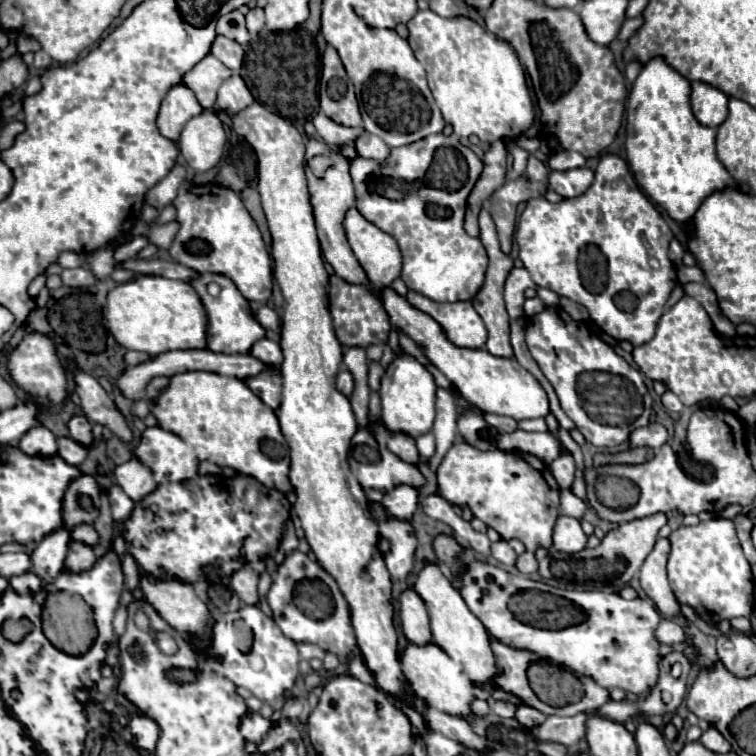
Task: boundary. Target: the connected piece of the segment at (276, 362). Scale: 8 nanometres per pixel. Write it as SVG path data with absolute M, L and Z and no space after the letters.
M267 337L261 339L261 341L257 341L251 347L251 355L257 357L257 359L261 359L269 367L275 367L275 369L279 369L281 363L283 363L283 353L281 353L279 343L275 343L275 341L267 339Z

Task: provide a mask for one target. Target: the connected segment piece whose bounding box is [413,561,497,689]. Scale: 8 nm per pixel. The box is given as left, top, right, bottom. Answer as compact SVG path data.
M425 561L423 569L417 573L417 579L413 583L413 589L425 601L425 607L429 611L431 633L433 633L435 645L439 645L451 659L459 661L465 667L465 671L469 673L471 681L479 683L485 689L491 689L491 685L487 681L493 679L493 675L497 673L497 669L495 669L495 661L493 661L493 651L489 647L487 629L469 611L467 603L463 601L461 593L453 587L451 579L443 573L443 569L437 563Z

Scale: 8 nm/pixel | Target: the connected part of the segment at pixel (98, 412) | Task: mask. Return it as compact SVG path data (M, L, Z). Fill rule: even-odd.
M75 367L73 369L73 381L75 381L75 391L81 399L81 407L85 411L85 417L93 423L101 423L109 427L119 439L131 441L133 433L127 427L125 417L117 411L115 403L109 399L107 391L97 383L95 377L85 373L83 369Z

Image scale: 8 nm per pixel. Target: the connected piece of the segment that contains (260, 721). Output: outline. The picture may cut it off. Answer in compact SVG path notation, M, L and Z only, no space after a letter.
M247 713L243 719L241 719L241 735L247 739L247 741L253 741L253 743L261 743L261 739L265 737L265 733L269 731L271 727L271 721L261 717L259 713Z

